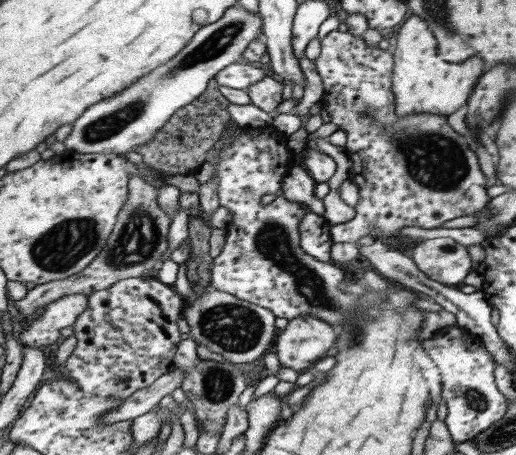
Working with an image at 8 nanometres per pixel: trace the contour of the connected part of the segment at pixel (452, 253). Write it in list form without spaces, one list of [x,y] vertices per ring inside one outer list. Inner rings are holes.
[[[450,238],[416,241],[411,246],[413,264],[427,278],[448,287],[459,287],[470,272],[470,258],[463,244]]]

